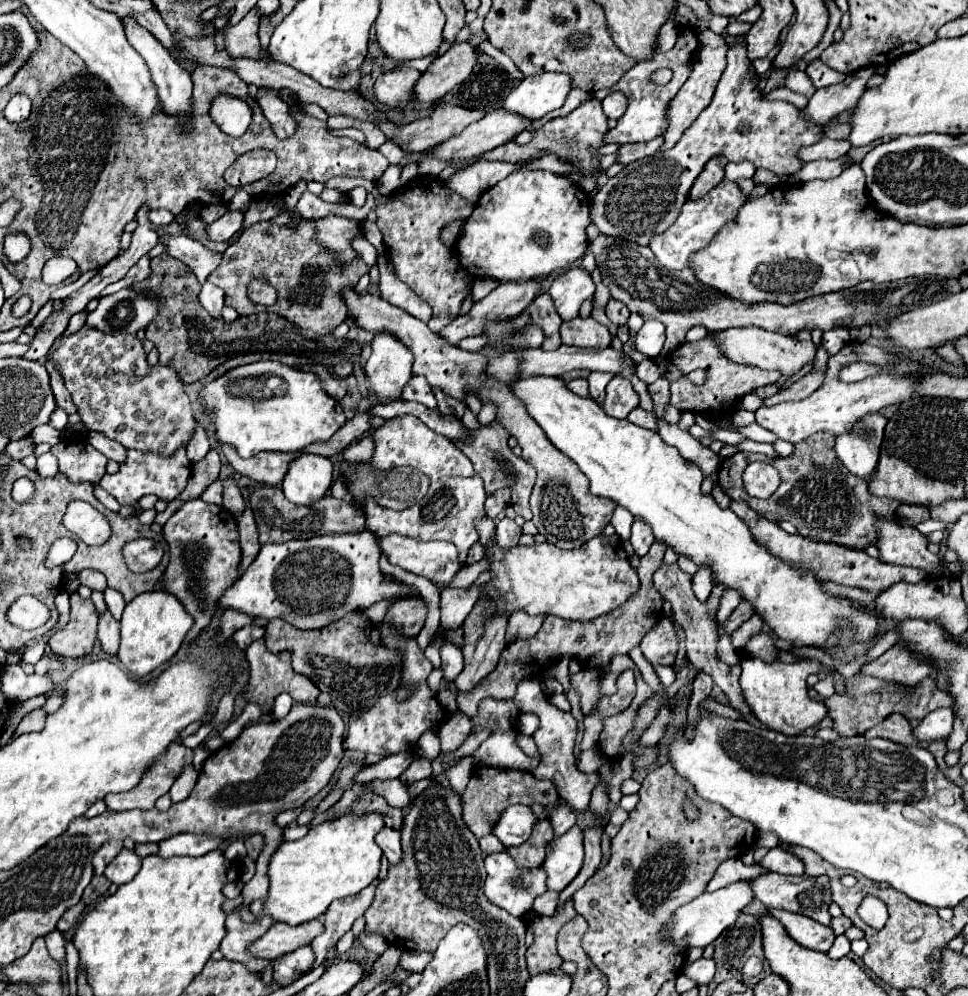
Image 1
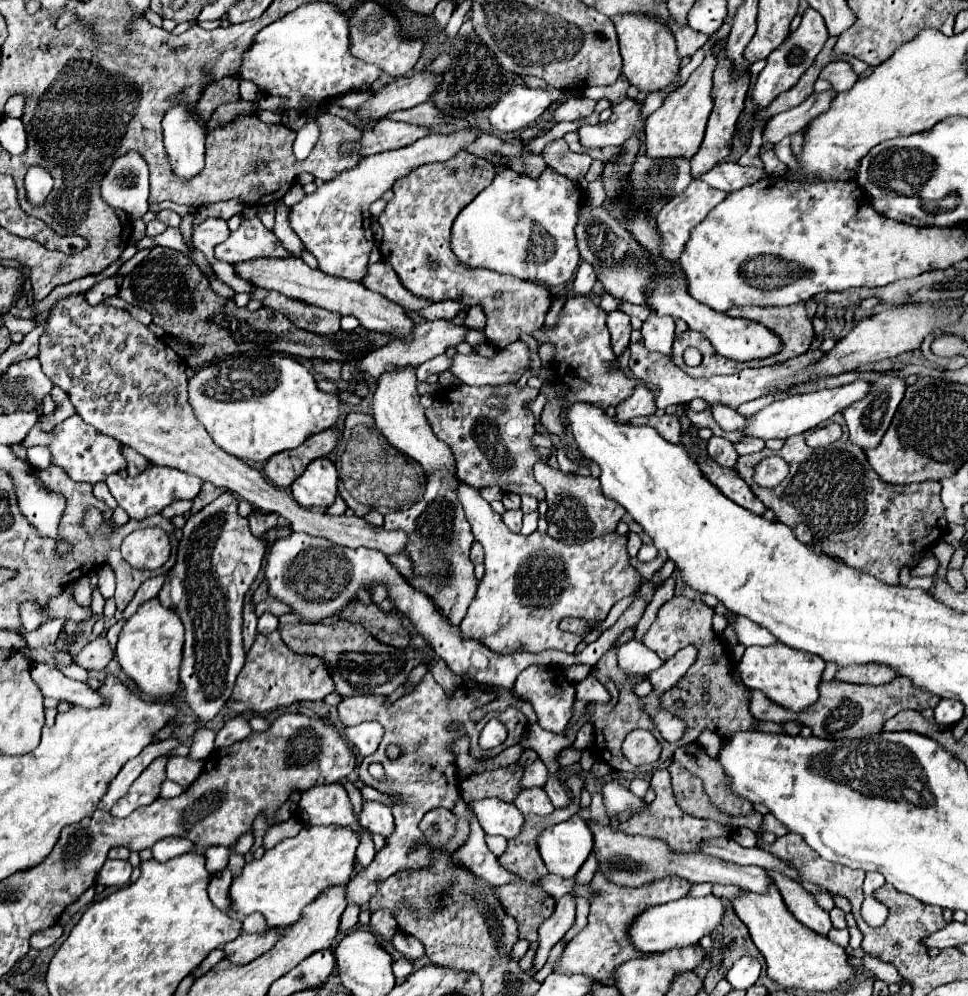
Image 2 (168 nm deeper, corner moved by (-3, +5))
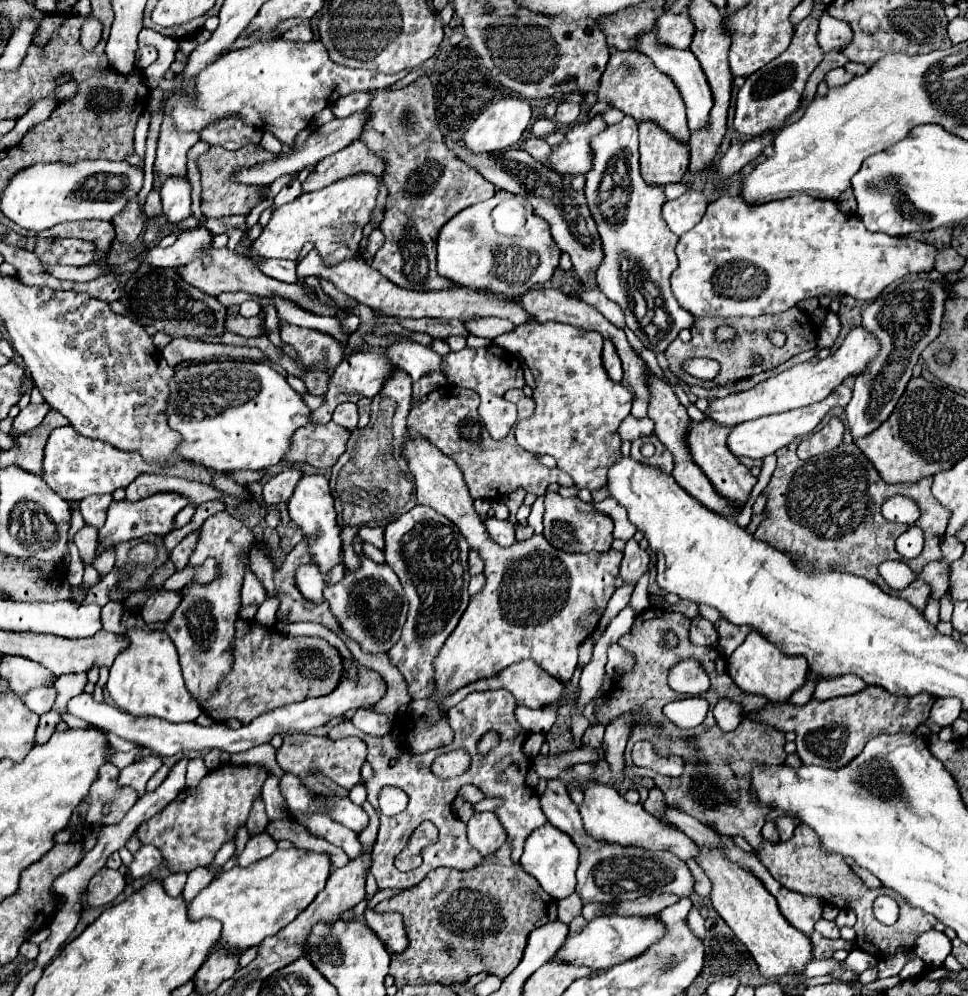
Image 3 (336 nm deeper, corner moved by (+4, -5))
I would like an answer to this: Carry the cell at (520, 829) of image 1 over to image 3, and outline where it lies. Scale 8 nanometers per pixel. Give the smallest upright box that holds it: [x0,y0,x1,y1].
[467,812,507,856]

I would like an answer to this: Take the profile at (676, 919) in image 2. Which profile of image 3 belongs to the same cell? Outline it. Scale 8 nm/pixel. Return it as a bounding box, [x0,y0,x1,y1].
[553,916,667,970]

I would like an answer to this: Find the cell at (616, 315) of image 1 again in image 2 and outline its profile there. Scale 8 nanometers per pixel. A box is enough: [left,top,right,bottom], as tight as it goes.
[608,312,630,356]

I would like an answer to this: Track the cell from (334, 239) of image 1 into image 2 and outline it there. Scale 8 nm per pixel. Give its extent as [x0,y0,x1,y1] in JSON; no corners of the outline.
[290,130,476,282]

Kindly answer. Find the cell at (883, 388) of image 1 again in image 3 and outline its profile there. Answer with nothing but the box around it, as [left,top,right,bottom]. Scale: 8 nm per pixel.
[727,386,851,460]

